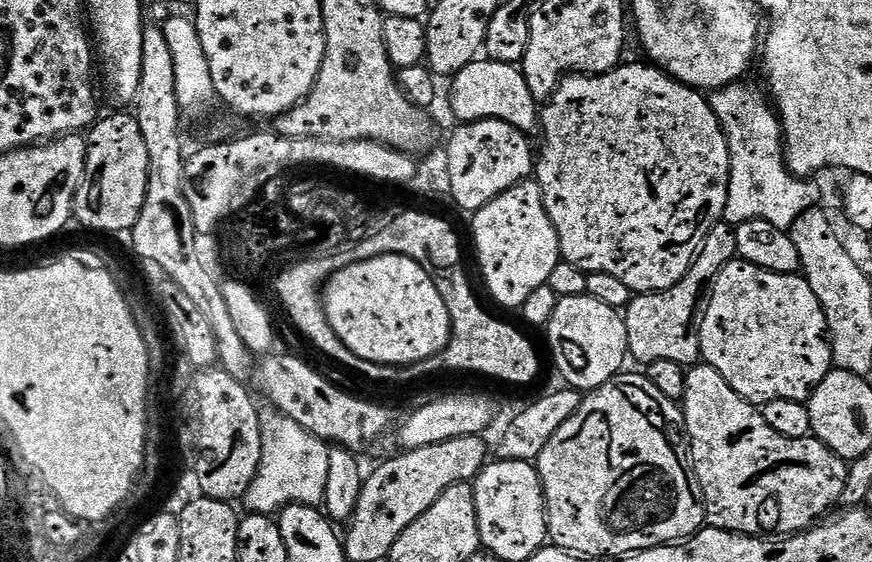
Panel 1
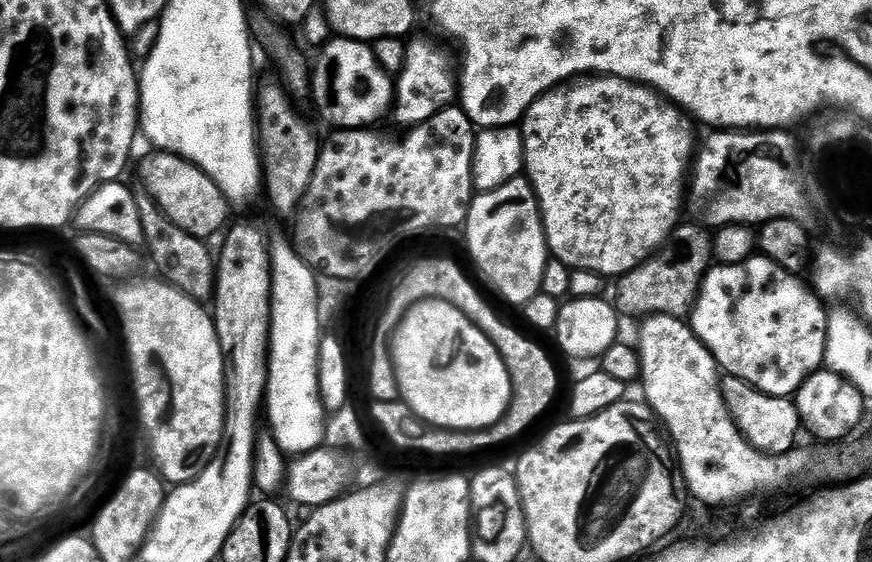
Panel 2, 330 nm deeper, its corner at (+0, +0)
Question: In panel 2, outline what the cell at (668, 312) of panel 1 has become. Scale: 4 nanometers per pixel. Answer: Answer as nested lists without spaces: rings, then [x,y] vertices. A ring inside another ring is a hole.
[[[681,223],[661,251],[657,252],[655,256],[651,256],[644,264],[638,265],[633,272],[627,272],[626,275],[619,277],[620,289],[616,292],[617,298],[620,299],[619,311],[624,314],[629,312],[632,316],[640,316],[639,318],[649,316],[687,317],[696,307],[700,288],[704,285],[704,275],[709,268],[713,267],[713,264],[712,236],[699,223]]]

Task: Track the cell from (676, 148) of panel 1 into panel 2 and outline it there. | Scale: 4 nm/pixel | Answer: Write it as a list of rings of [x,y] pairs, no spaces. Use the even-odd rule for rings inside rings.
[[[597,75],[595,78],[588,78],[583,82],[576,82],[571,86],[548,92],[542,99],[536,100],[522,121],[524,166],[527,179],[540,203],[540,212],[544,215],[544,233],[548,239],[549,253],[555,259],[562,261],[567,268],[598,272],[605,278],[611,276],[619,278],[627,272],[633,272],[638,265],[644,264],[651,256],[661,251],[682,220],[680,208],[682,212],[686,204],[686,177],[694,160],[692,127],[694,127],[693,121],[675,104],[662,98],[659,92],[617,76]]]

